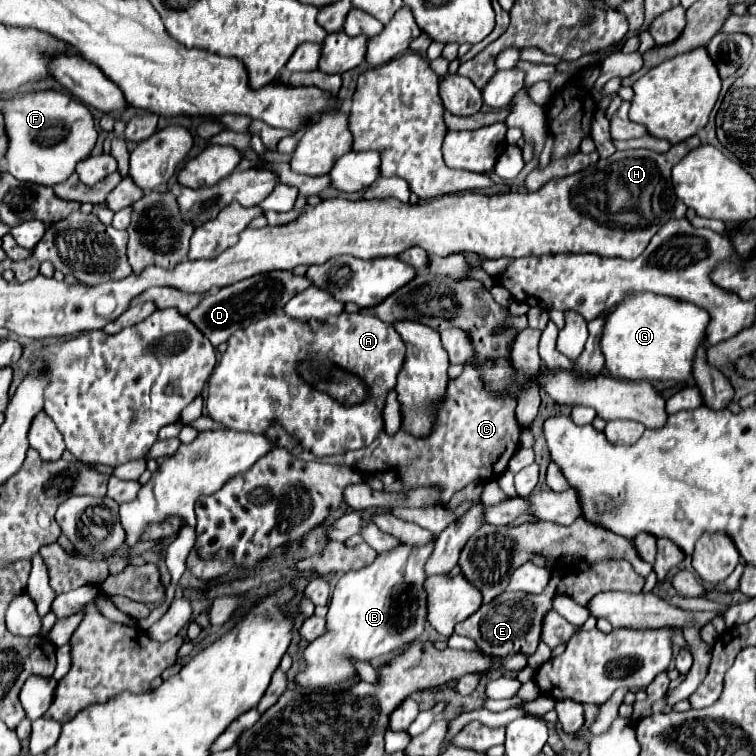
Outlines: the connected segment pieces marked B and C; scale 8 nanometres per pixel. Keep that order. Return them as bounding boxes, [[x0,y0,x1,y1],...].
[[294,545,432,691],[266,367,522,505]]

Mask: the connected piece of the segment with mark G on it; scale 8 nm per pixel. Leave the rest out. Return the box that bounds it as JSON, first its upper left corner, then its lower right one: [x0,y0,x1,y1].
[600,293,708,381]

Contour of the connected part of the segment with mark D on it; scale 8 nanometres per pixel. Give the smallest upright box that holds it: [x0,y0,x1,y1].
[188,271,312,347]

